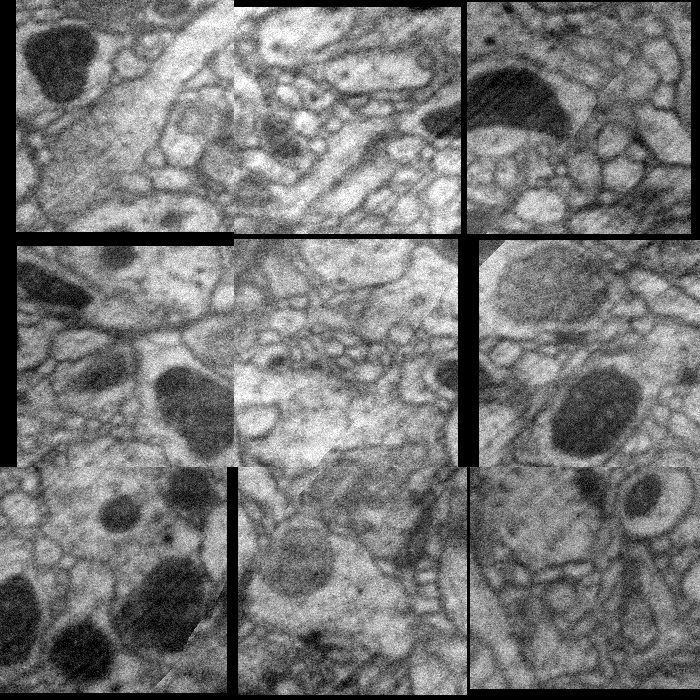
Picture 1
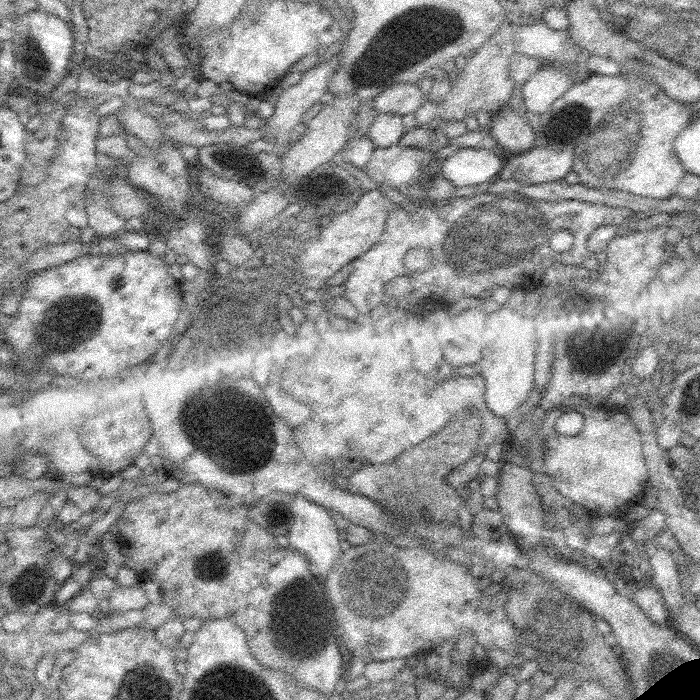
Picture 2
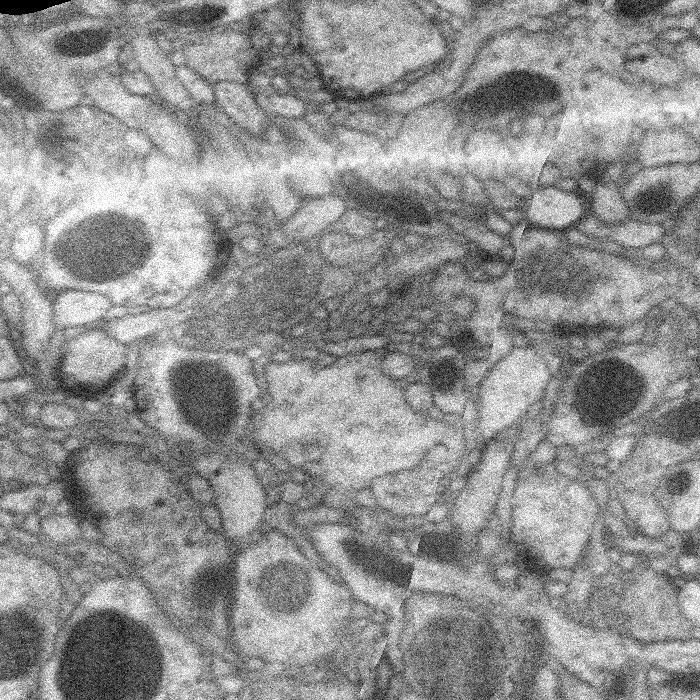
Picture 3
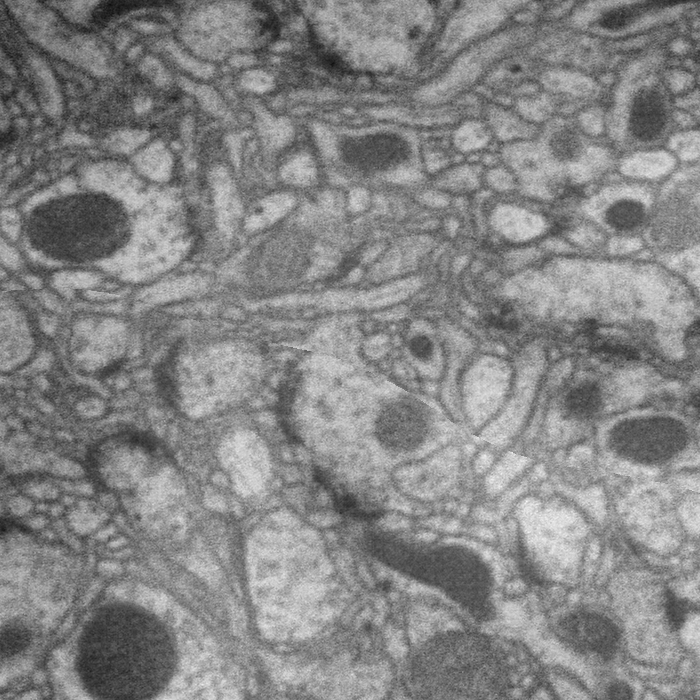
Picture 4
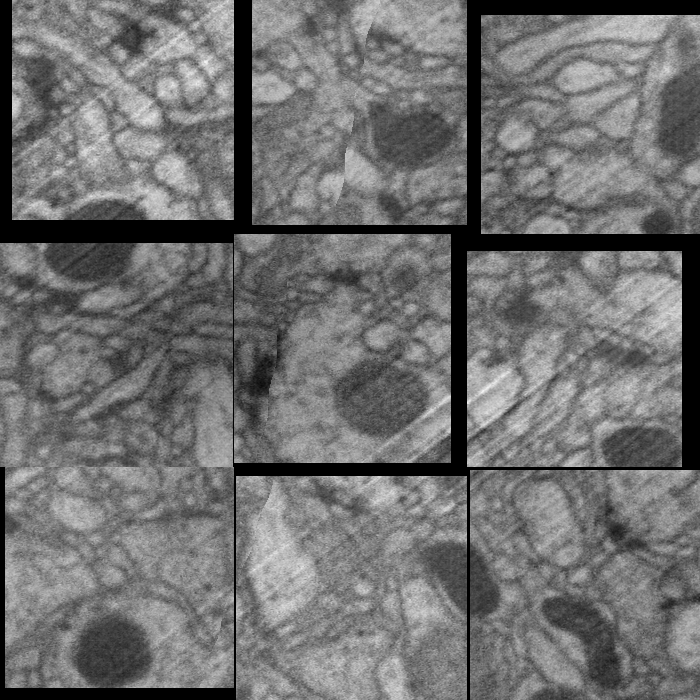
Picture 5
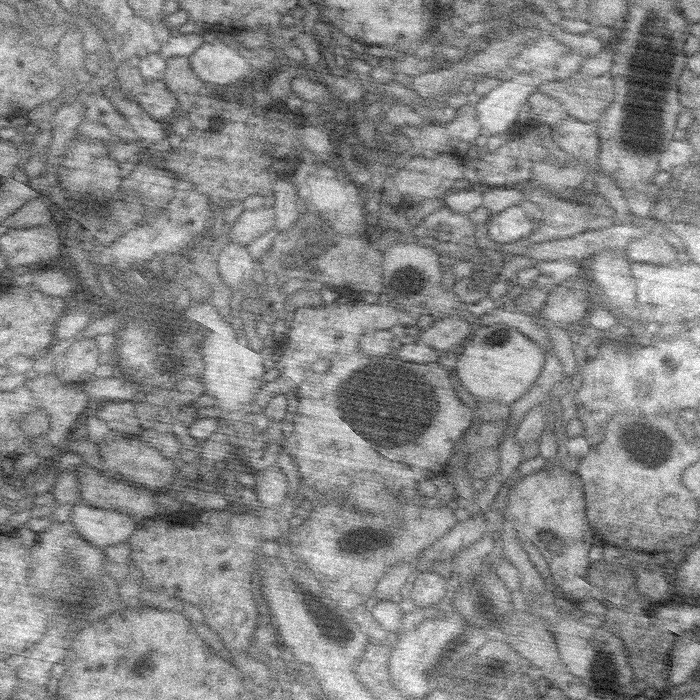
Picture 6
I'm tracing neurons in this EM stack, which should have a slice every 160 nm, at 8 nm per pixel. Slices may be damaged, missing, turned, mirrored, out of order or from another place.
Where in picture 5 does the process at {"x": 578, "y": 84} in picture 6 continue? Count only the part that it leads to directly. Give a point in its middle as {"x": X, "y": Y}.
{"x": 617, "y": 123}

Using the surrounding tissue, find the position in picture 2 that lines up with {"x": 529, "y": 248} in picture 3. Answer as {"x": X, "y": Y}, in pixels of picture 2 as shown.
{"x": 464, "y": 215}

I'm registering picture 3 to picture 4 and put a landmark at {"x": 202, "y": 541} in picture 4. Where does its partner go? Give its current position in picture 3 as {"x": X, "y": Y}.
{"x": 189, "y": 552}

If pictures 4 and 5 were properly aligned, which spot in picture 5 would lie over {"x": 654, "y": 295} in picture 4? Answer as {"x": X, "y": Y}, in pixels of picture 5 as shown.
{"x": 656, "y": 304}

